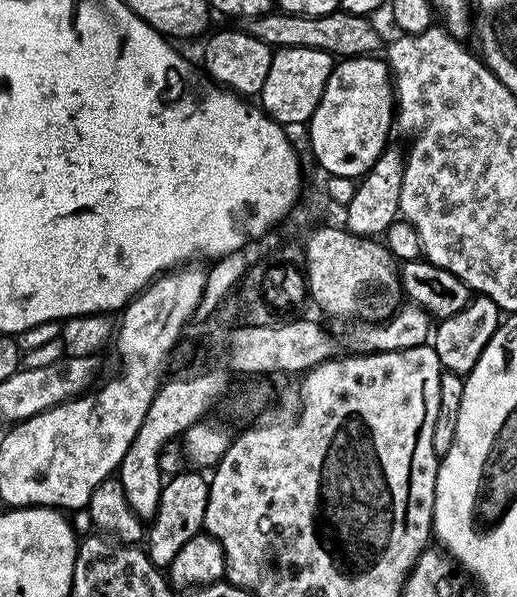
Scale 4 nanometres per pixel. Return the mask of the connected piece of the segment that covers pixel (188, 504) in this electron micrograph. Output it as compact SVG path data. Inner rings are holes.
M180 470L164 483L157 514L145 532L145 551L152 564L160 570L170 569L173 558L189 538L203 532L205 506L209 502L209 480L202 471Z

